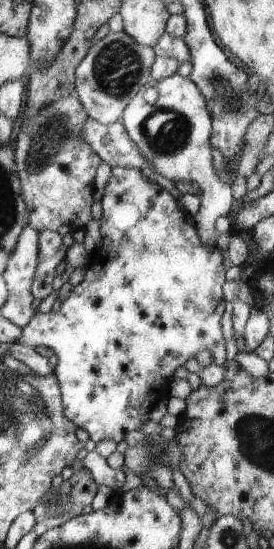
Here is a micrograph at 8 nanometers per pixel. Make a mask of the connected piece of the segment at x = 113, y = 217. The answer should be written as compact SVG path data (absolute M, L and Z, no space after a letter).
M115 166L111 170L107 184L104 188L102 203L102 216L99 220L99 231L102 237L101 247L88 254L89 263L85 268L85 276L82 282L74 287L70 295L63 301L57 313L51 311L47 313L37 312L31 321L22 329L22 336L18 339L19 344L33 346L45 345L57 355L58 364L54 369L60 392L61 405L64 407L65 417L75 423L78 428L84 429L89 434L90 439L97 443L103 439L113 439L117 444L126 439L126 435L140 427L149 420L149 412L155 403L159 389L163 389L165 384L169 384L173 379L173 373L177 367L181 367L188 359L194 357L197 352L209 350L213 363L218 366L225 366L226 343L222 330L222 315L226 308L226 301L223 297L223 284L225 280L225 267L223 267L223 255L217 246L205 247L195 225L194 216L185 213L177 204L169 191L162 188L156 182L149 180L146 172L134 167L122 168Z

